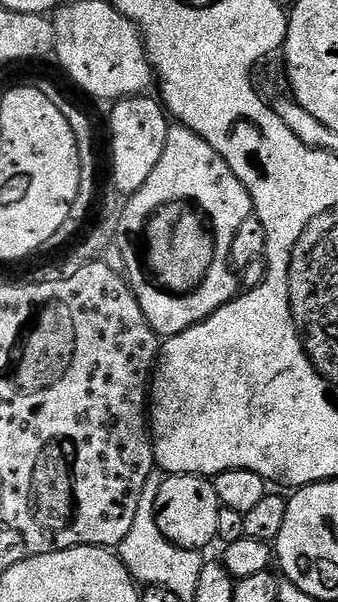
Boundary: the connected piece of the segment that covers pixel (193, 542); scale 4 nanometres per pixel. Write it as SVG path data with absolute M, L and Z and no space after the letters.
M170 474L162 477L160 486L155 490L155 524L159 524L159 532L171 540L179 548L204 551L205 546L215 542L219 528L219 512L222 504L219 496L215 496L215 488L208 477L199 474Z

